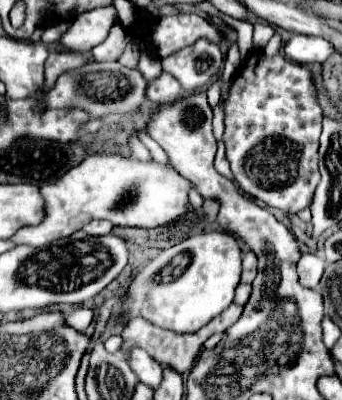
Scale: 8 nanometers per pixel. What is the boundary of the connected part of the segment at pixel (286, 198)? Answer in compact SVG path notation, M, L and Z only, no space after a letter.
M253 53L237 71L235 81L225 101L225 135L223 143L227 147L227 161L231 165L233 177L239 187L265 201L269 207L281 209L283 213L299 213L311 205L315 187L319 185L317 169L317 149L321 135L323 113L315 99L311 73L293 61L287 61L281 53L275 57L265 57Z

